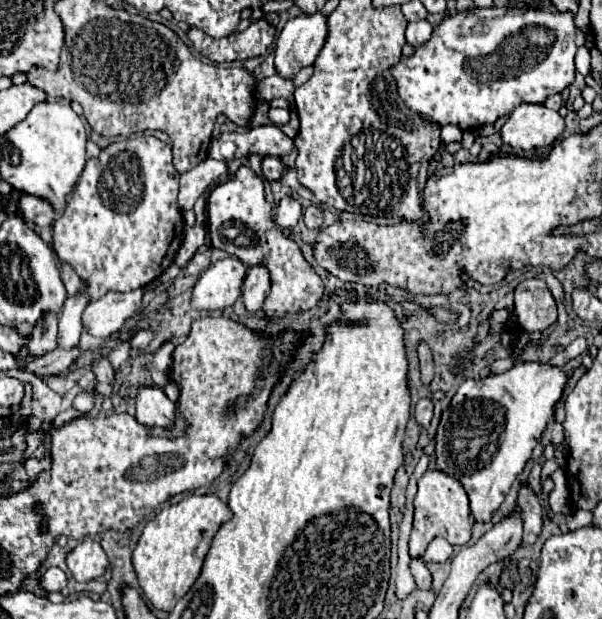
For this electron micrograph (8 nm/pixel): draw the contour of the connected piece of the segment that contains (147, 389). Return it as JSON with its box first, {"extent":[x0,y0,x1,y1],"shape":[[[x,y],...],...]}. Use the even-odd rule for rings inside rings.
{"extent":[135,386,175,428],"shape":[[[139,386],[135,396],[137,420],[151,428],[167,428],[175,420],[175,404],[159,386]]]}

